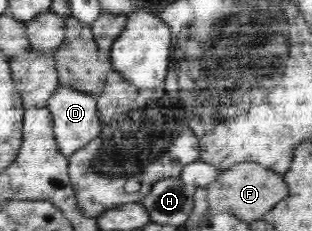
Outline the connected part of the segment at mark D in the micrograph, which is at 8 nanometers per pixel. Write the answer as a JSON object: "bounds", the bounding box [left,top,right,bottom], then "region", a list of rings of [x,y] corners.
{"bounds":[46,85,104,156],"region":[[[60,85],[47,101],[46,107],[52,113],[53,133],[61,153],[69,156],[83,148],[90,140],[96,139],[102,132],[104,122],[100,119],[96,97],[93,93]]]}

